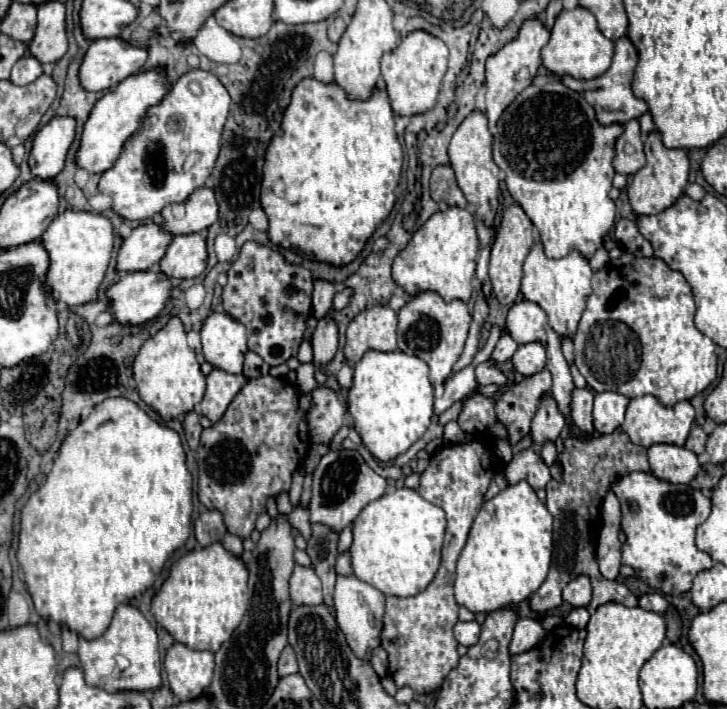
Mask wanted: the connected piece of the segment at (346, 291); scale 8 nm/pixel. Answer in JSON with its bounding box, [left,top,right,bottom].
[333,288,353,310]

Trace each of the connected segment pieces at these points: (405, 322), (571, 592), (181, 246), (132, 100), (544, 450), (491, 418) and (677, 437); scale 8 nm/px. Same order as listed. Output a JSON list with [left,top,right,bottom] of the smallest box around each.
[[397,292,471,384],[563,576,591,608],[159,234,207,278],[75,68,169,174],[541,442,557,466],[457,394,497,428],[621,396,695,448]]

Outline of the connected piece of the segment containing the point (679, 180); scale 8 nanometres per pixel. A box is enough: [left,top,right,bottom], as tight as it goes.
[627,130,689,214]

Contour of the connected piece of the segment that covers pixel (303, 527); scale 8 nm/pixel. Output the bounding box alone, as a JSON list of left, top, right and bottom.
[289,504,311,538]

